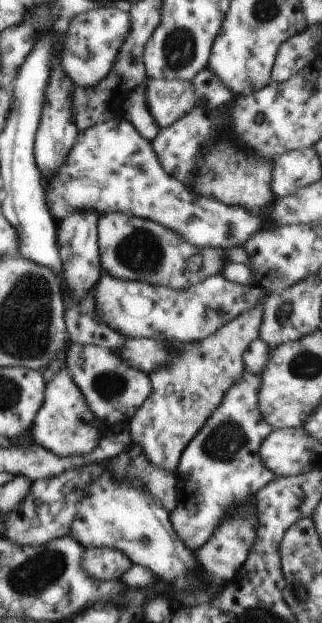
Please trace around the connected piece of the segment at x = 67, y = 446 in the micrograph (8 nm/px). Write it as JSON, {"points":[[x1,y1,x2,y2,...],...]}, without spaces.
{"points":[[64,367,46,383,44,401,31,428,34,442,49,452,60,457,78,457,99,446,108,426,91,412,83,393]]}

